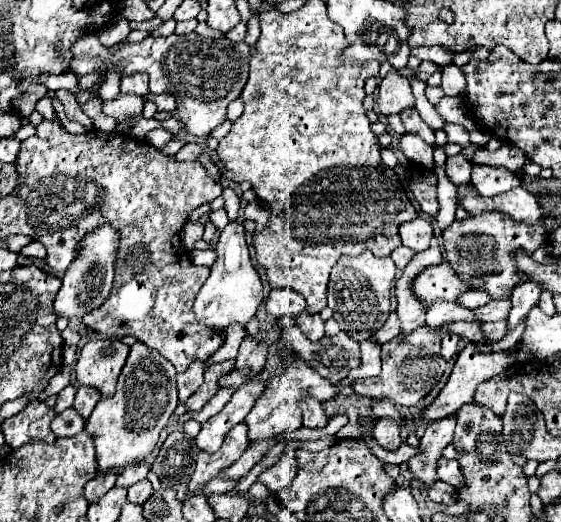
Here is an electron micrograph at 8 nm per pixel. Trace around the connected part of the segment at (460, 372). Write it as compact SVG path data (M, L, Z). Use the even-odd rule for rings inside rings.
M468 343L468 345L460 351L460 355L458 355L456 365L454 365L454 369L452 369L452 375L450 375L448 383L444 385L444 389L440 391L440 395L436 397L436 401L426 409L426 413L424 413L422 419L426 419L426 421L436 421L436 419L446 419L446 417L454 415L462 405L466 405L466 403L472 401L474 391L476 391L476 387L478 387L480 383L484 383L484 381L496 377L498 373L506 371L508 367L512 367L512 365L516 363L514 357L510 357L510 353L514 353L514 349L484 353L484 351L480 351L474 343Z

